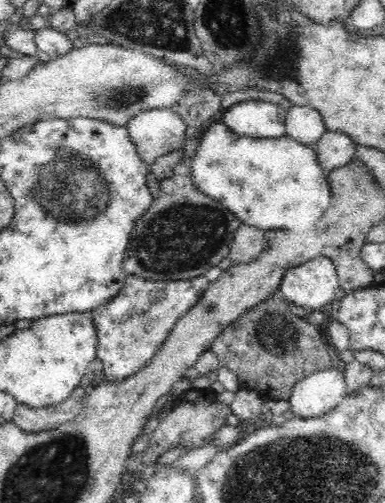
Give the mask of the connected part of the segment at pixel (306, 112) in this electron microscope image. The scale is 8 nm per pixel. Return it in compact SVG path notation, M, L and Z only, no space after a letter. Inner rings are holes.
M292 105L285 113L285 135L305 145L316 144L327 131L322 115L311 106Z

